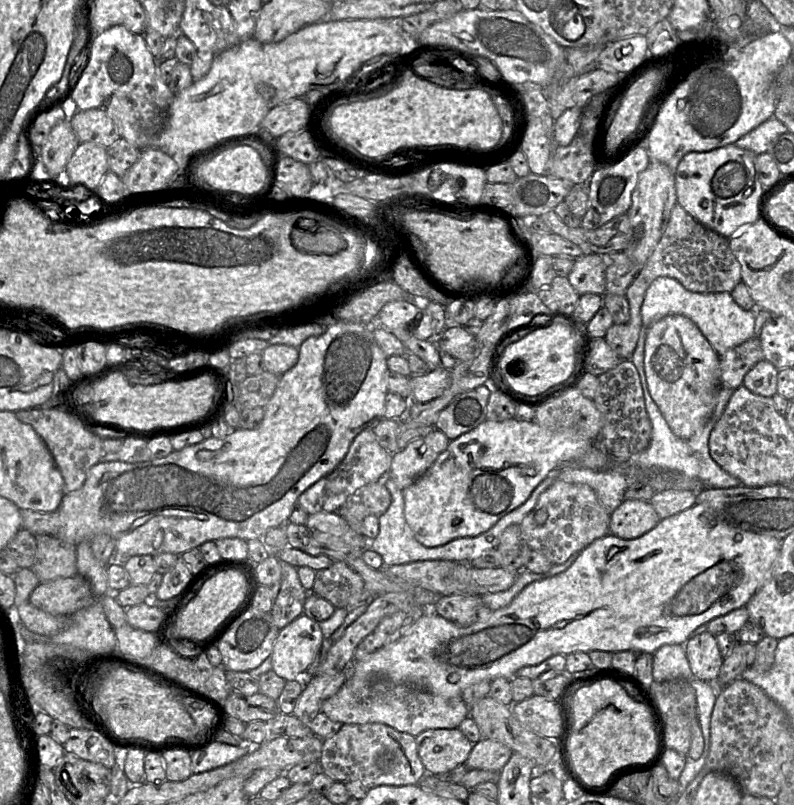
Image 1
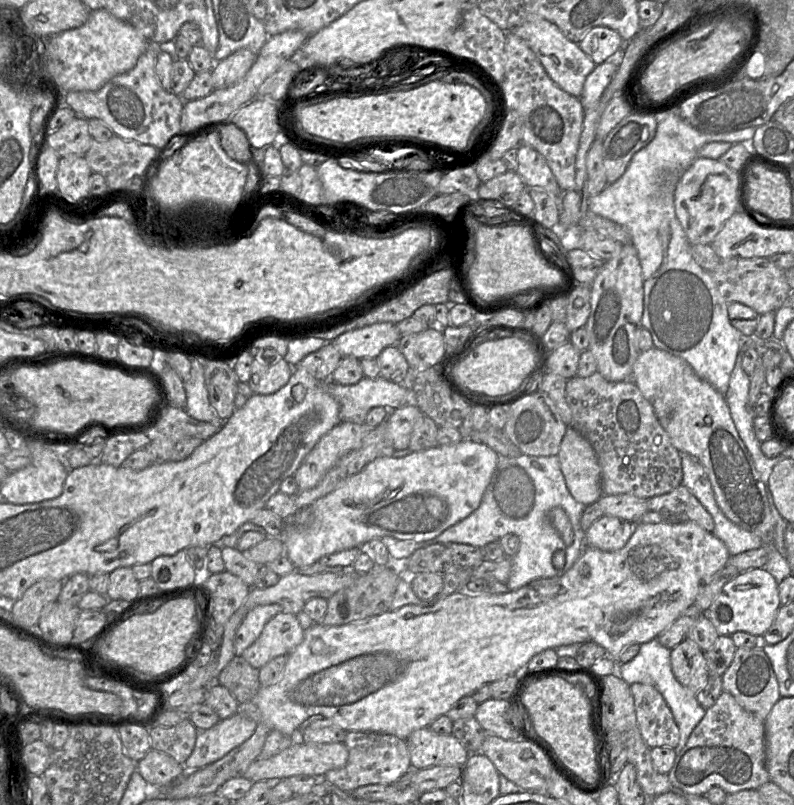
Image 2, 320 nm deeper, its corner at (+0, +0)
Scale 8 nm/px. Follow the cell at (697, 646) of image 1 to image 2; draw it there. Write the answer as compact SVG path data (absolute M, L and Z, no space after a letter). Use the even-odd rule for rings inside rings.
M684 639L671 649L670 661L675 678L688 690L698 693L709 679L703 651L690 639Z

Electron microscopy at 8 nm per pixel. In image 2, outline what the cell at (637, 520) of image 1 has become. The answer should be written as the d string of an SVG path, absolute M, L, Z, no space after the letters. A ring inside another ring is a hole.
M604 515L585 531L586 546L602 551L620 550L628 542L634 527L634 523Z

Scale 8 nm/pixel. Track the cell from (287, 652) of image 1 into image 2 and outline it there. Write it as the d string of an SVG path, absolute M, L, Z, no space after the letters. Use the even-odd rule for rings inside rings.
M282 612L266 623L259 637L241 656L260 669L273 658L288 655L303 638L304 630L296 615Z

